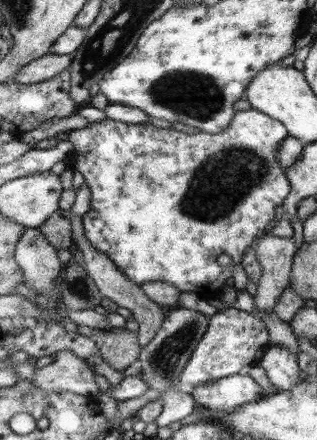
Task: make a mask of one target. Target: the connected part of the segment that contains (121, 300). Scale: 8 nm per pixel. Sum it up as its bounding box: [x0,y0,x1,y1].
[70,212,168,349]

